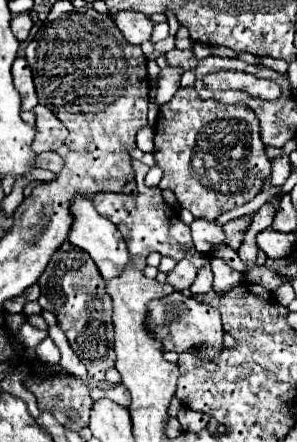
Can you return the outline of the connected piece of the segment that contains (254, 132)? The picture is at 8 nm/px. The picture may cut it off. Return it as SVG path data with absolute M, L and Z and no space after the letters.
M181 87L171 101L161 105L159 119L155 125L155 165L163 169L163 179L159 183L161 189L171 189L181 207L189 209L195 217L217 219L221 213L231 211L249 203L257 193L261 193L265 179L271 173L271 159L265 153L265 145L261 141L259 119L251 107L243 103L221 103L215 99L201 99L193 87Z

